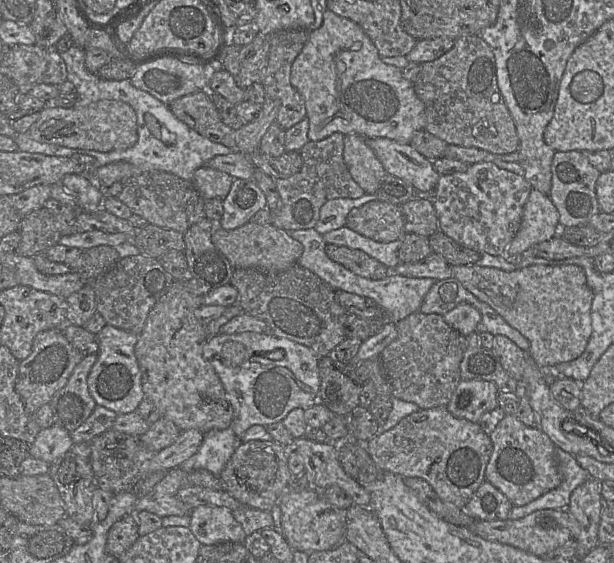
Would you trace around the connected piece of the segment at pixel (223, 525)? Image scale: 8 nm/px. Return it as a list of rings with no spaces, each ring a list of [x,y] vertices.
[[[199,506],[190,511],[190,526],[201,545],[244,543],[246,534],[226,507]]]

